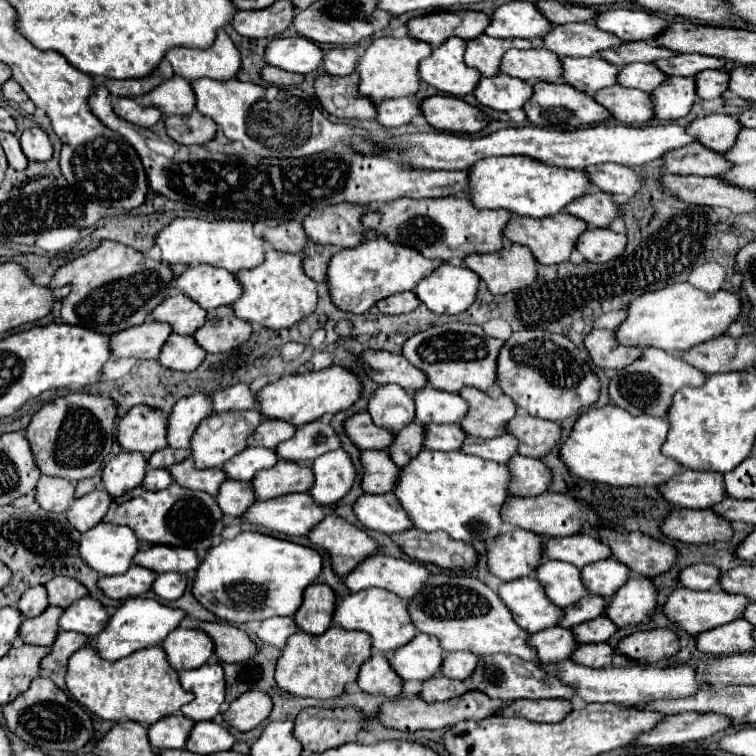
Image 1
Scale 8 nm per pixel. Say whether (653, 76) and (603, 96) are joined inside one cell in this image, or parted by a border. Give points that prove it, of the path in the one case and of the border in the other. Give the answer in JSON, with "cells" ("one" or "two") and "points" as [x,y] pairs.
{"cells":"two","points":[[616,85],[621,85],[625,88],[637,89],[642,90],[643,92],[650,93]]}

